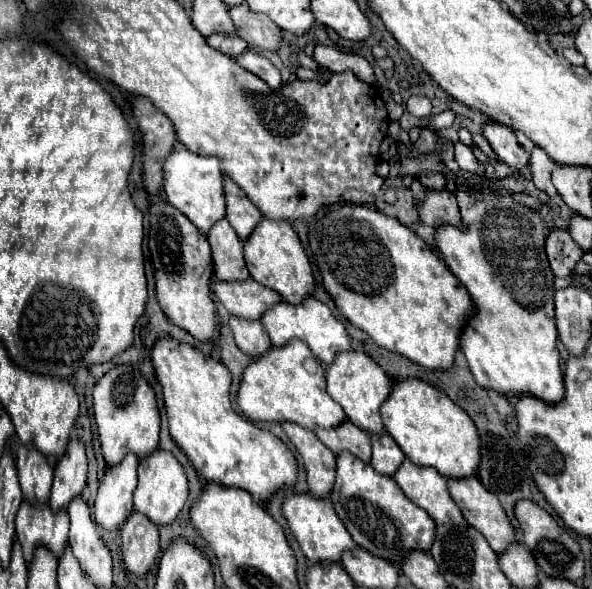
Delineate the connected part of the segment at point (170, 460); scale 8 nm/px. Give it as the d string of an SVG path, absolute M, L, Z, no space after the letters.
M155 450L151 456L143 458L139 462L139 484L133 494L133 510L137 514L147 516L155 526L171 526L181 512L185 500L187 500L189 488L187 488L187 476L183 472L183 466L177 462L177 458L171 452Z

